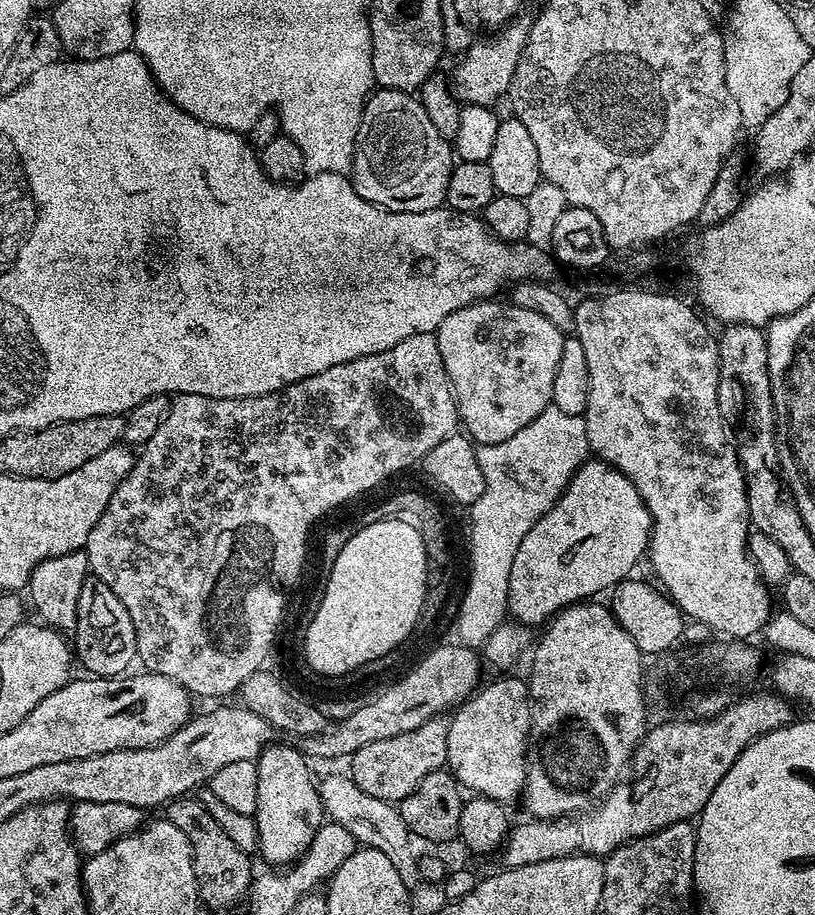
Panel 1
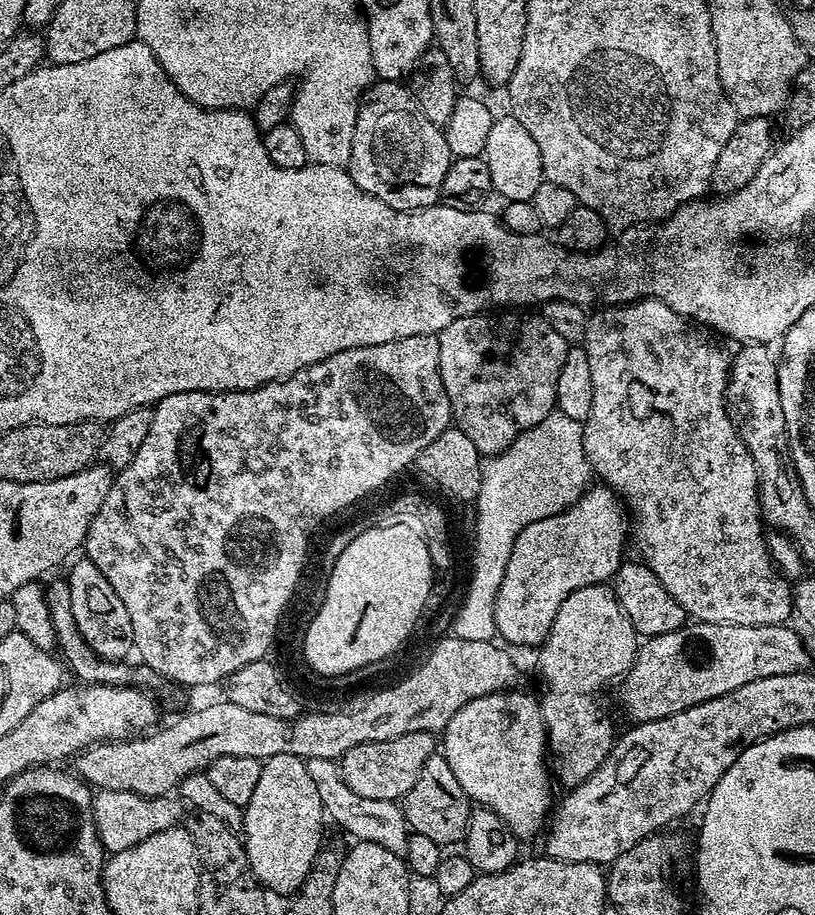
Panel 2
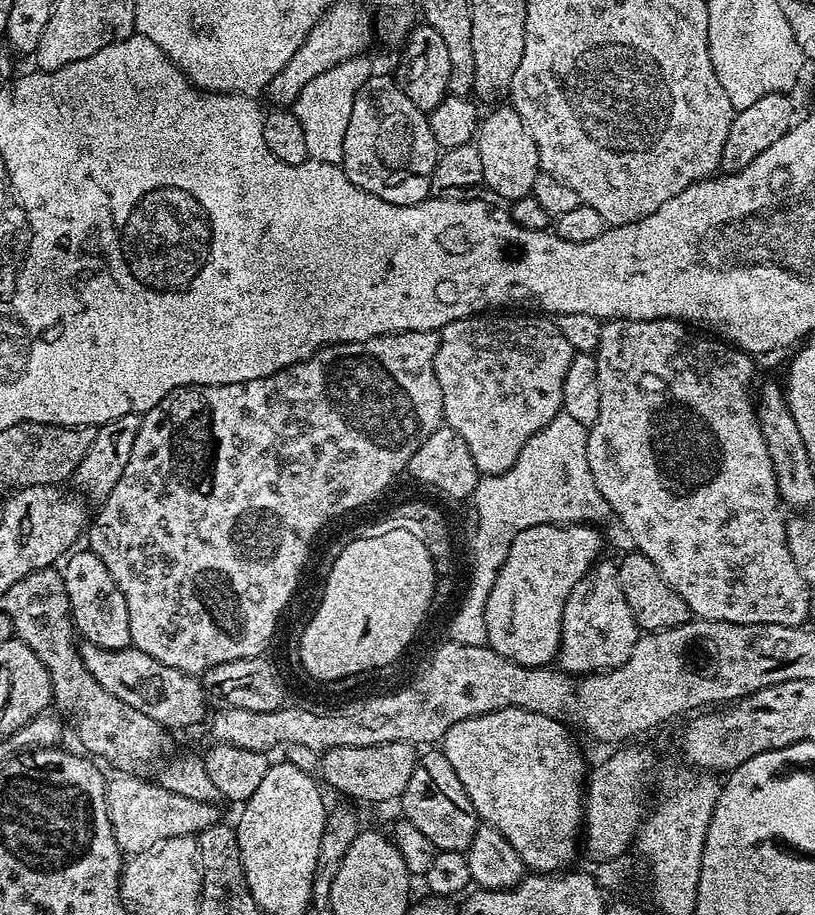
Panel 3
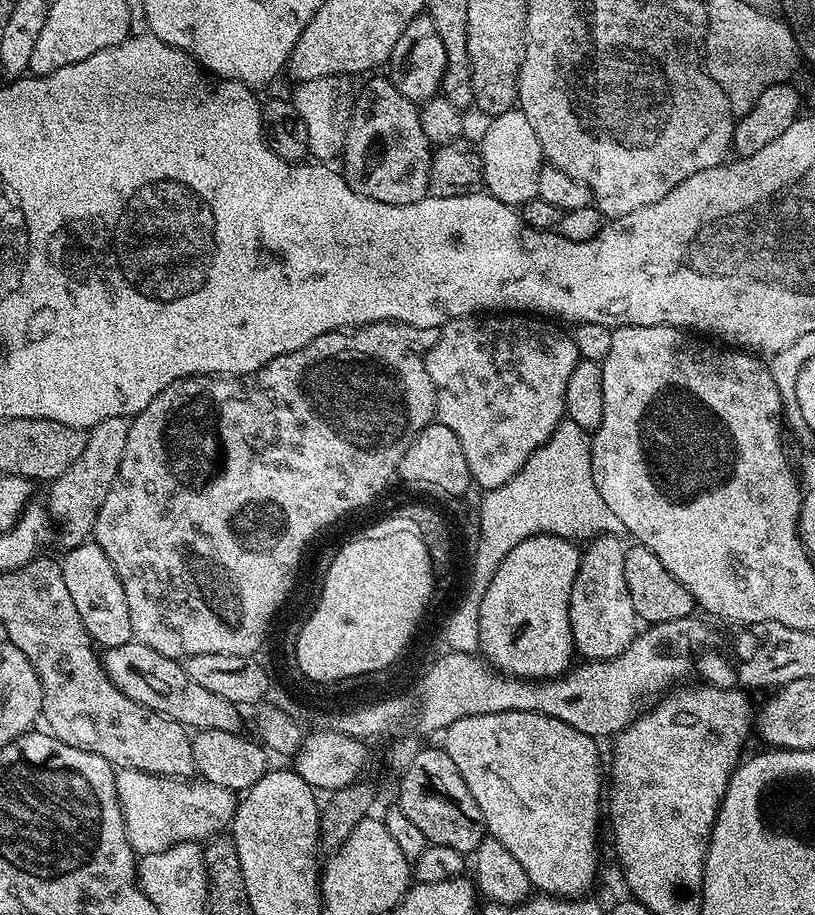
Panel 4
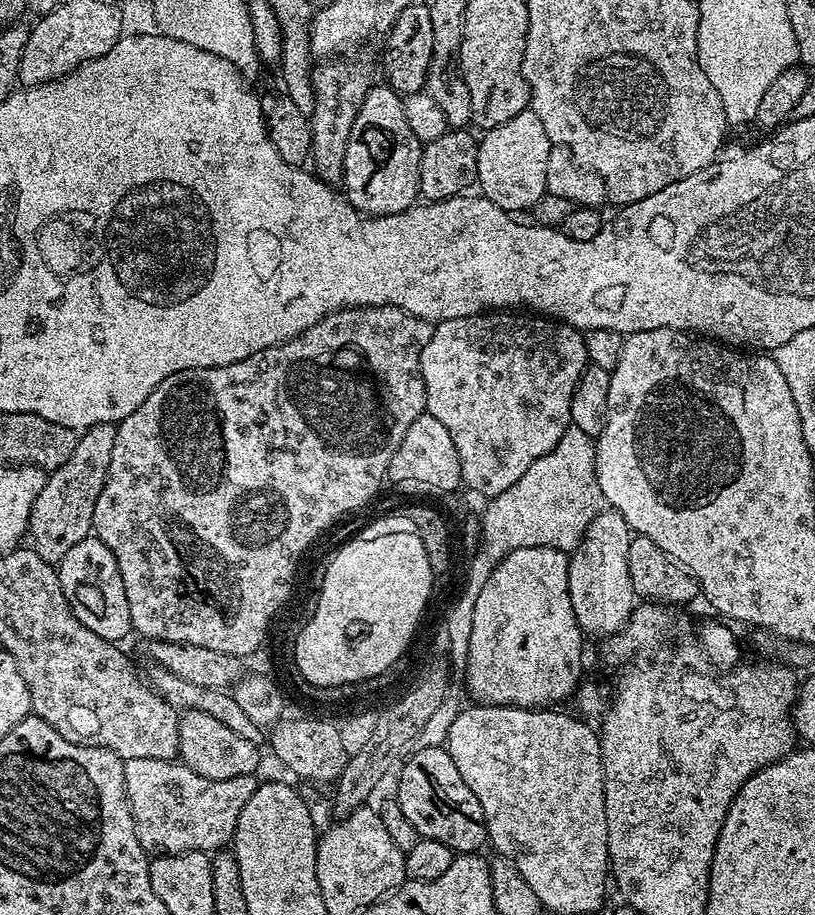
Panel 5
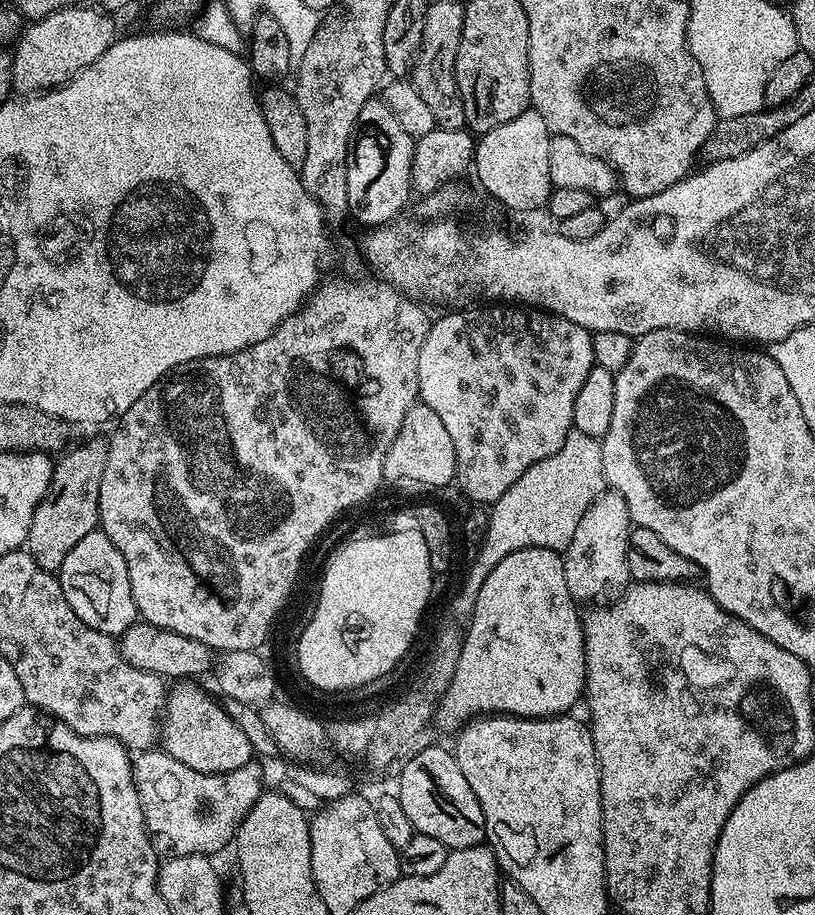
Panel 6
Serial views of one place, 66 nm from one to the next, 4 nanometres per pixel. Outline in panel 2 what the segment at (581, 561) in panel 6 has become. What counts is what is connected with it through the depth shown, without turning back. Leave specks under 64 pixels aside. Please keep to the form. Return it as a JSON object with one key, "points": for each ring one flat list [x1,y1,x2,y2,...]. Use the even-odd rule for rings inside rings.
{"points":[[607,583,591,584,582,590,574,590,574,594,562,602,554,618,554,626,550,626,550,634,539,645,540,676,544,679,544,688,548,693,544,697,541,695,538,703,548,737,548,752,556,755,553,760,551,757,550,768,554,776,556,771,565,789,571,790,590,778,610,754,614,745,612,724,604,717,595,692,602,691,611,680,619,681,627,676,636,663,637,651,638,637,634,626,617,602,615,591]]}

